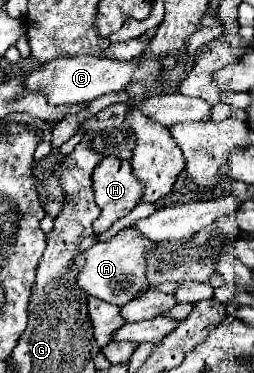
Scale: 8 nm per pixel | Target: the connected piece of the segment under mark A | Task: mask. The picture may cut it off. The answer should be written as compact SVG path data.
M123 229L105 243L97 243L87 251L79 253L71 267L77 271L77 287L87 295L99 297L103 301L121 305L125 299L133 299L145 291L145 251L153 247L151 241L143 239L133 229Z

